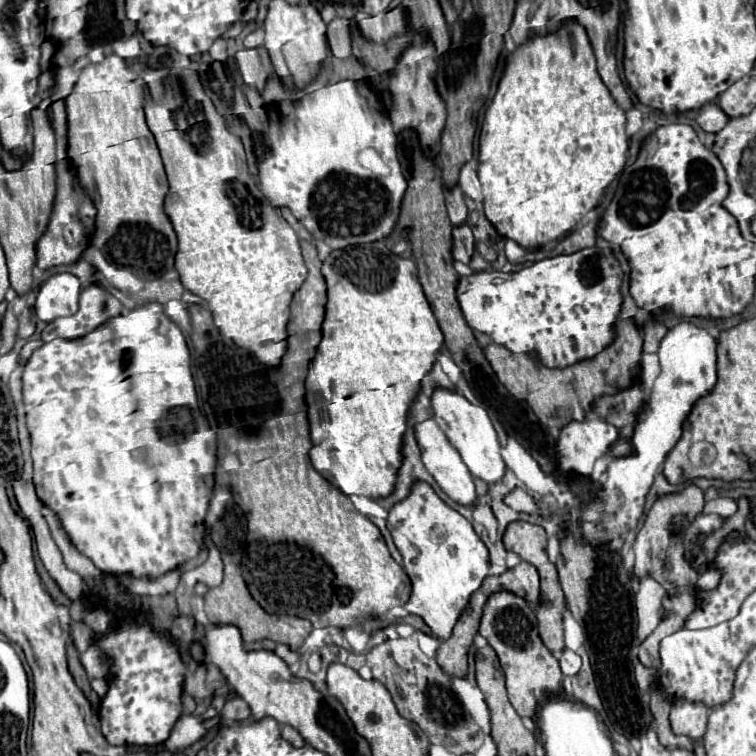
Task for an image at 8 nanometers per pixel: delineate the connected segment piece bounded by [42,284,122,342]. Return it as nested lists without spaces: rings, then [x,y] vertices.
[[[90,284],[80,294],[80,310],[74,316],[56,318],[42,330],[42,340],[50,342],[54,338],[80,338],[100,324],[104,324],[108,318],[114,318],[122,312],[122,304],[118,298],[114,298],[106,288],[98,284]]]

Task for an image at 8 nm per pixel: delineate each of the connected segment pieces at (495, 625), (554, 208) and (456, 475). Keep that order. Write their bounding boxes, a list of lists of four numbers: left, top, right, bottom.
[[480,592,562,718],[478,22,628,250],[416,420,478,508]]

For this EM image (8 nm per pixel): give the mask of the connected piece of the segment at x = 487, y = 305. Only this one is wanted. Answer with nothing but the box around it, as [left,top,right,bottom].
[458,248,624,368]

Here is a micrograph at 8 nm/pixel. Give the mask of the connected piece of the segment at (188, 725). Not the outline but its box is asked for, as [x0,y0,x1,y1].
[164,716,206,752]

